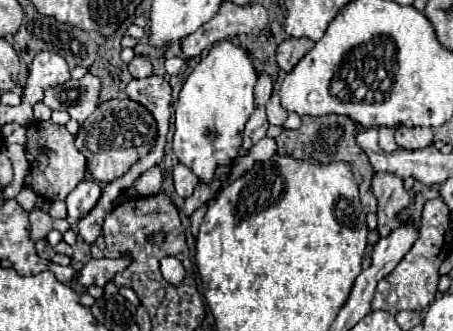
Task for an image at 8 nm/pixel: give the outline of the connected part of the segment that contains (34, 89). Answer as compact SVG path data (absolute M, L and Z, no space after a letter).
M41 51L35 55L35 59L29 67L29 79L23 89L25 99L29 99L35 105L37 101L41 101L43 91L47 87L53 87L53 85L59 85L65 81L69 81L67 61L57 53Z

